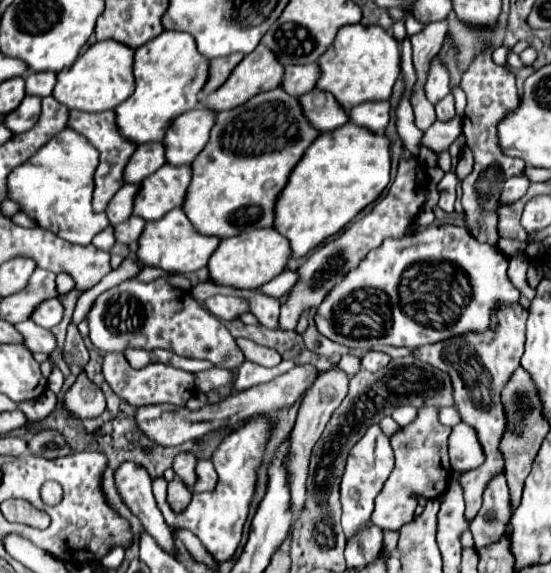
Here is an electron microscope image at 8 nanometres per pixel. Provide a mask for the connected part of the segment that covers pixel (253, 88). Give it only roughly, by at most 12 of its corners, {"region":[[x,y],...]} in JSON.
{"region":[[260,43],[200,103],[220,111],[278,87],[284,67]]}

